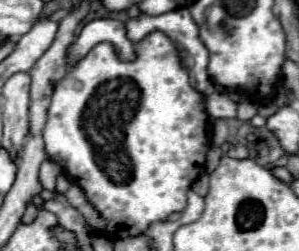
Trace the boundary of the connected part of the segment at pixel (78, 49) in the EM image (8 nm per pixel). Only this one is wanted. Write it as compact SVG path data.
M95 19L87 23L81 31L81 35L75 39L75 43L69 49L71 63L79 61L83 55L91 51L97 43L113 43L115 49L119 51L121 59L133 59L133 43L125 35L125 23L115 21L115 19Z

